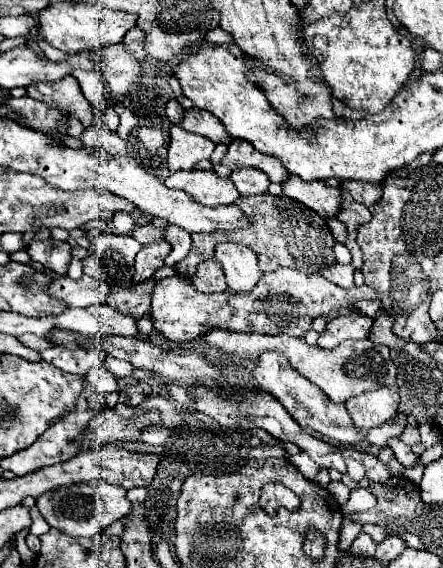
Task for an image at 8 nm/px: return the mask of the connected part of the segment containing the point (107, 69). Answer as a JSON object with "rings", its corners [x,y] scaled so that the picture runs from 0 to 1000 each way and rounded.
{"rings":[[[275,77],[226,85],[226,130],[257,165],[284,165],[316,130],[316,116]]]}

